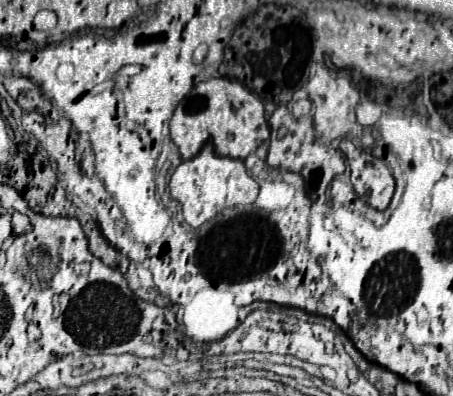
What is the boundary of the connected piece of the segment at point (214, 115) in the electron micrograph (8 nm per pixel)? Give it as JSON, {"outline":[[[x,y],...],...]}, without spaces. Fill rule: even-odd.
{"outline":[[[224,77],[200,81],[184,101],[176,107],[170,119],[170,135],[178,145],[182,159],[192,159],[204,147],[212,147],[216,155],[246,159],[270,137],[270,125],[264,115],[262,101],[242,83]]]}

